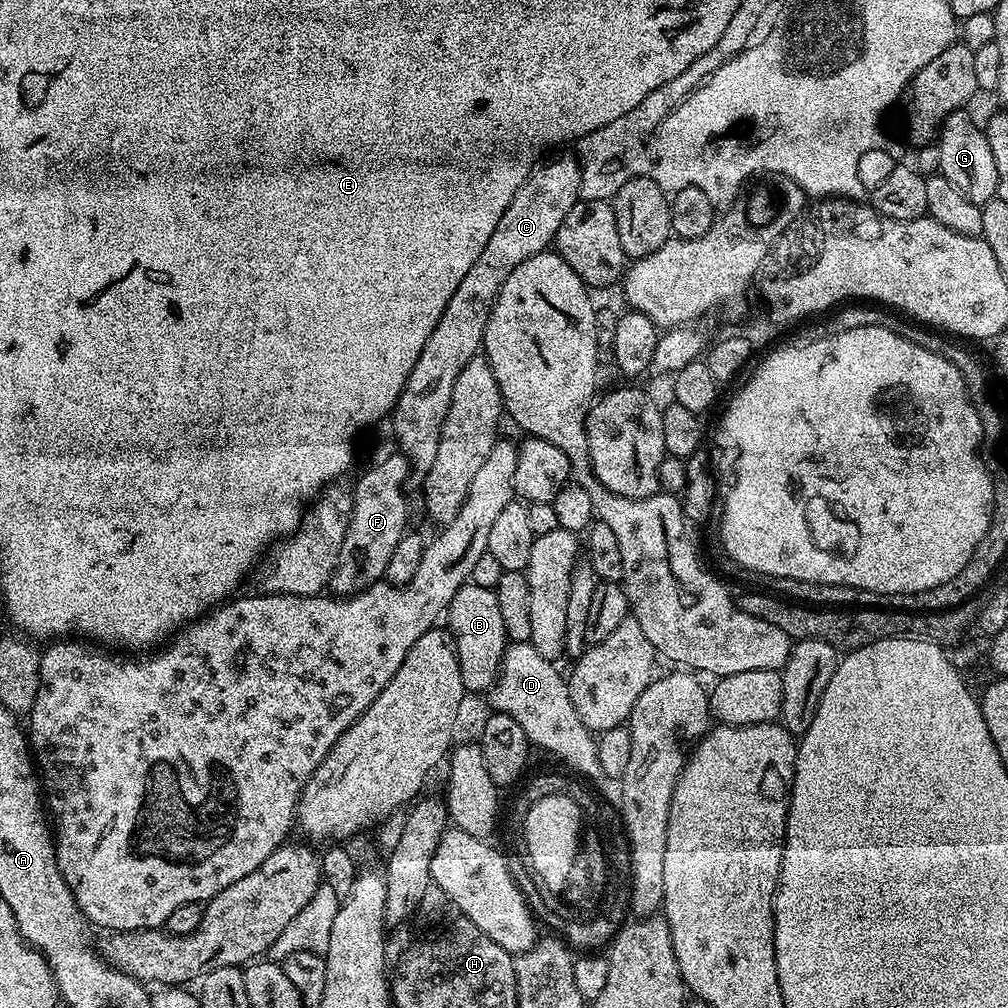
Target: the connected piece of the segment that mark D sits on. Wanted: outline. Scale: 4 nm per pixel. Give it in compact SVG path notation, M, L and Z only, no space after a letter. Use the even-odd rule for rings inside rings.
M512 642L504 650L500 674L490 689L492 708L510 714L522 730L526 730L529 745L545 748L560 760L565 760L576 772L584 776L601 775L596 749L596 736L578 718L578 710L570 698L568 681L556 669L557 665L547 660L531 642Z

